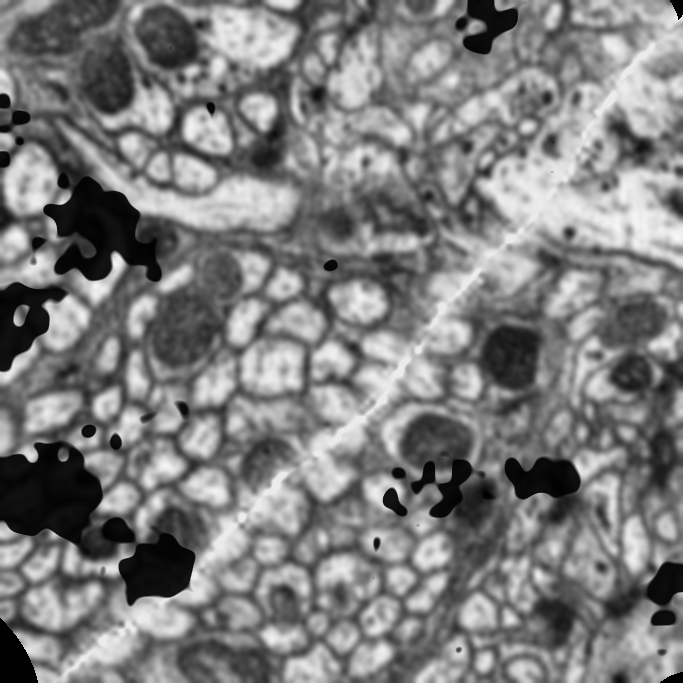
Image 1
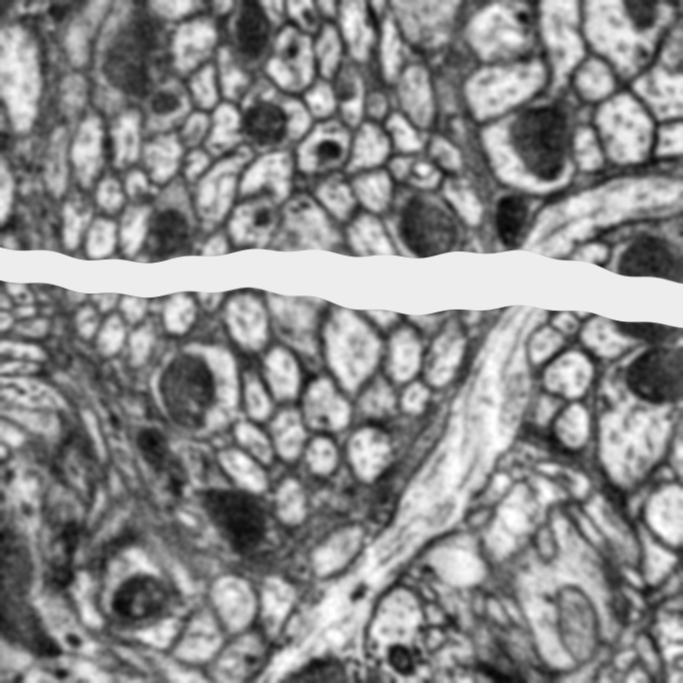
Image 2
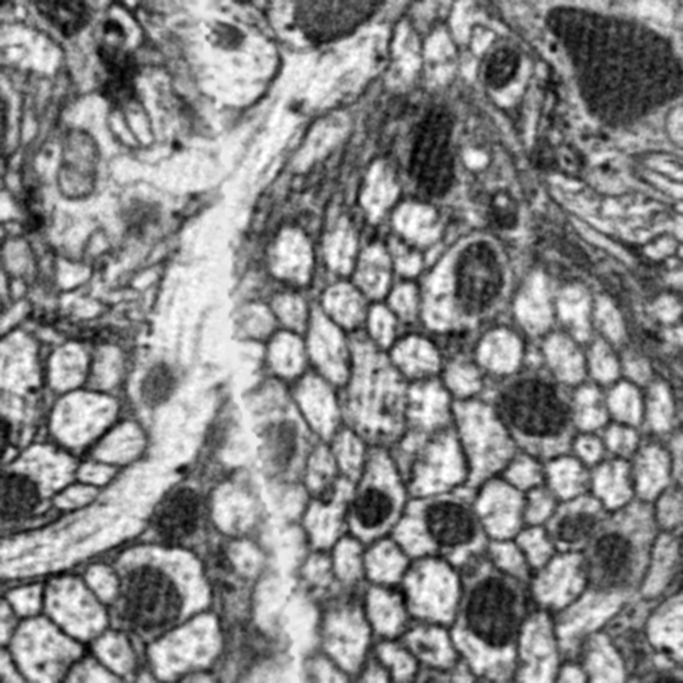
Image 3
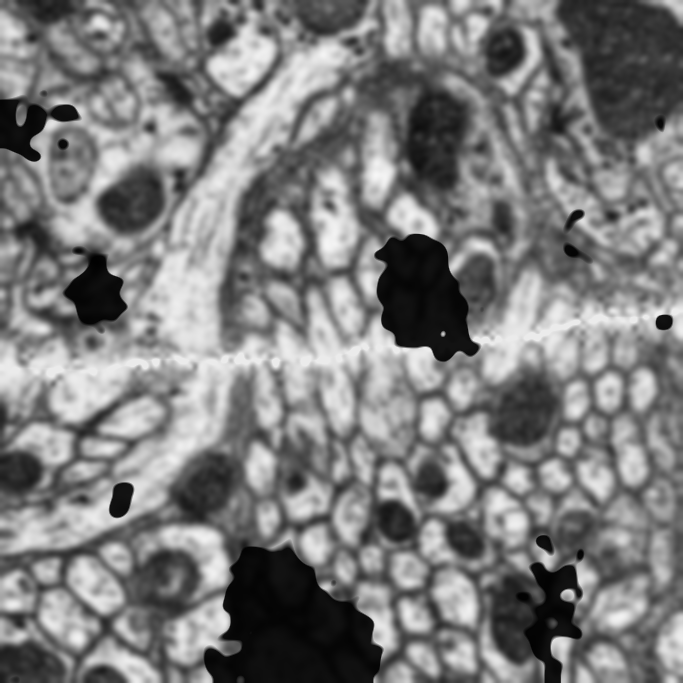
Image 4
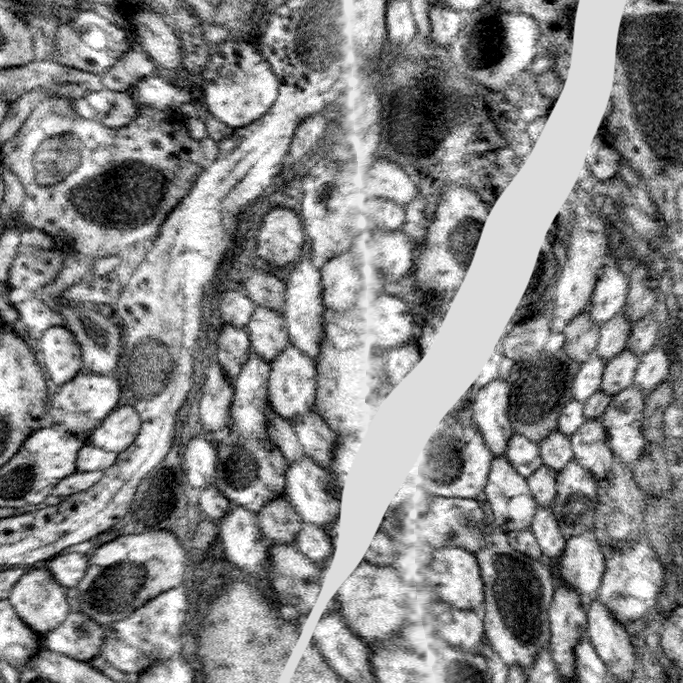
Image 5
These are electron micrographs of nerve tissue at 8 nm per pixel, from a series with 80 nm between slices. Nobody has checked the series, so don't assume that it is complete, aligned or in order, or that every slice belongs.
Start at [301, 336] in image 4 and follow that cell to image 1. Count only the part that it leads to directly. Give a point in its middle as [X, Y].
[239, 328]

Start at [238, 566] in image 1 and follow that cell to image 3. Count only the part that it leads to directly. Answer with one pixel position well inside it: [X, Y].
[543, 503]

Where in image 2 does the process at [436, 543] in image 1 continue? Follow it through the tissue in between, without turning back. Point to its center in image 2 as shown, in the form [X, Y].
[110, 339]

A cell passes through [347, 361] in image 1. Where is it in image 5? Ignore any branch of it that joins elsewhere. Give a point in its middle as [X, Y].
[340, 286]

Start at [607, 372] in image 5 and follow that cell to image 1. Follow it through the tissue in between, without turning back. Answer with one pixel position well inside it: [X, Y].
[377, 621]

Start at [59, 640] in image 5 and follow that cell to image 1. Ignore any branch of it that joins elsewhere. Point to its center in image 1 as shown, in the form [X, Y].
[14, 243]

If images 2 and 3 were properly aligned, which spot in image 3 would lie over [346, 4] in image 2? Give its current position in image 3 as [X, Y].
[372, 672]

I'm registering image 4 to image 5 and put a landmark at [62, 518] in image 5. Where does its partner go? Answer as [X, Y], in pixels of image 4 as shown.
[84, 507]

